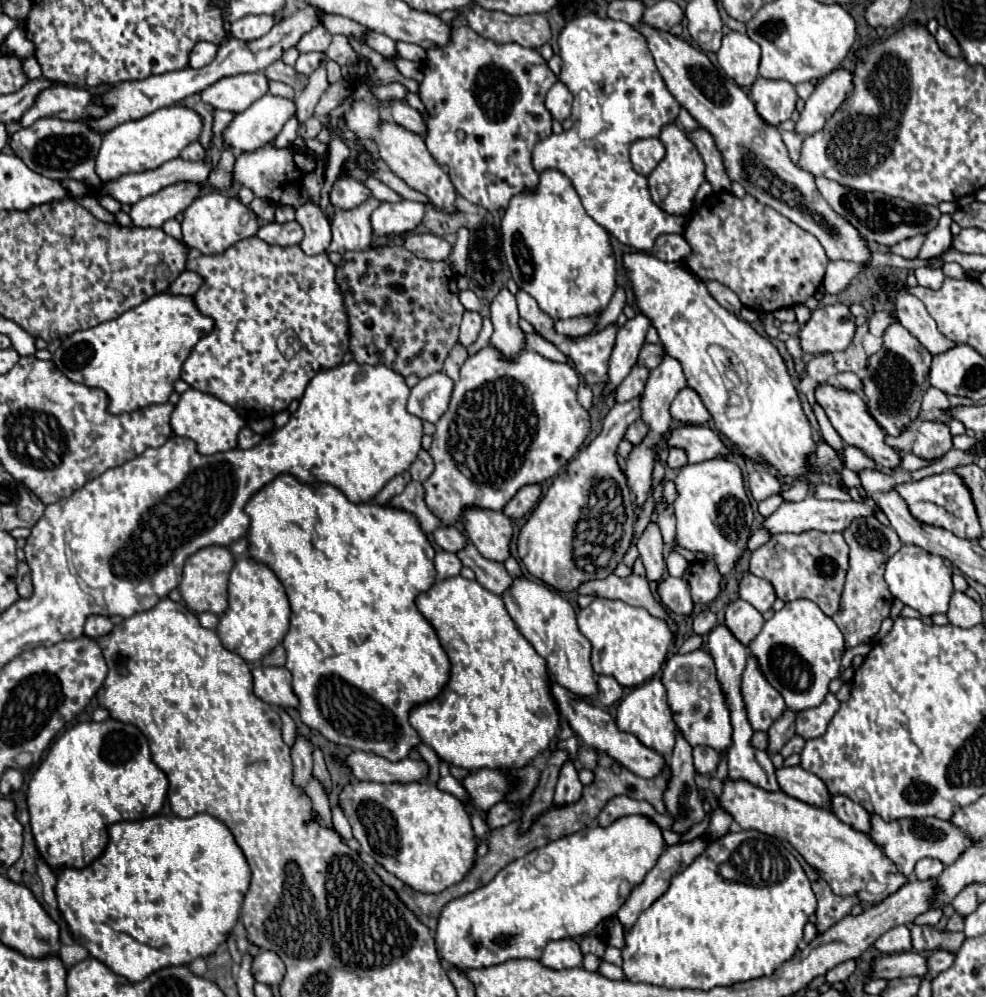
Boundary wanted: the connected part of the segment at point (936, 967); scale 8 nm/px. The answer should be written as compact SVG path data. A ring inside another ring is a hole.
M936 950L932 954L928 954L928 966L930 966L930 972L928 972L928 980L932 980L938 972L942 970L948 970L952 964L954 964L954 952L950 950Z

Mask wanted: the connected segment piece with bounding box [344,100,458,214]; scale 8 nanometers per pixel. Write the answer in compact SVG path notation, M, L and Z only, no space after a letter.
M364 100L360 102L354 102L352 108L344 114L346 118L346 124L352 132L356 132L358 140L372 140L376 142L378 146L378 156L388 164L388 168L398 176L402 178L410 188L422 192L424 196L428 196L430 204L434 208L438 208L440 212L444 214L454 214L458 212L456 210L456 188L450 180L450 176L442 170L442 166L434 160L434 156L428 152L426 144L424 144L424 138L422 136L416 136L412 132L408 132L406 128L400 128L398 124L390 124L390 122L382 122L380 120L380 114L378 114L378 108L376 106L370 106L366 104Z

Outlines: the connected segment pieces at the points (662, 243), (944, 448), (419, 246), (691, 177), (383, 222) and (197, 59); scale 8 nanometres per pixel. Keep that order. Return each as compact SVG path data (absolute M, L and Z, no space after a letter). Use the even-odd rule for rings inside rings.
M662 234L656 238L656 244L652 248L652 254L658 260L666 262L682 262L684 256L688 256L690 248L682 234Z
M920 422L912 452L924 460L932 460L936 456L944 456L952 448L952 434L948 424L944 422Z
M408 234L404 246L414 252L418 258L426 258L426 260L446 260L452 252L452 244L436 234Z
M668 124L662 134L660 140L666 148L666 156L664 160L654 168L654 172L648 176L648 188L650 188L650 196L652 200L668 214L672 216L686 216L692 210L692 202L696 196L698 186L706 180L704 178L704 162L700 160L700 154L696 152L694 144L684 136L684 132L676 126L676 124ZM666 184L670 188L670 194L666 198L658 196L658 186Z
M402 200L396 204L382 202L370 216L370 226L376 236L392 236L392 234L404 234L416 230L416 226L422 222L424 216L424 204Z
M198 42L192 48L192 52L190 52L190 66L196 68L196 70L208 66L216 58L216 52L218 52L216 44L212 44L212 42Z

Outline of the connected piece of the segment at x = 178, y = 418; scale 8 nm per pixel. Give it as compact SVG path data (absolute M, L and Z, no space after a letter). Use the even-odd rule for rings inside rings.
M194 388L186 390L180 396L180 402L176 404L172 412L170 424L172 424L174 434L194 440L200 454L216 454L216 452L226 452L226 450L236 448L238 432L244 428L244 420L238 416L238 412L232 406Z

